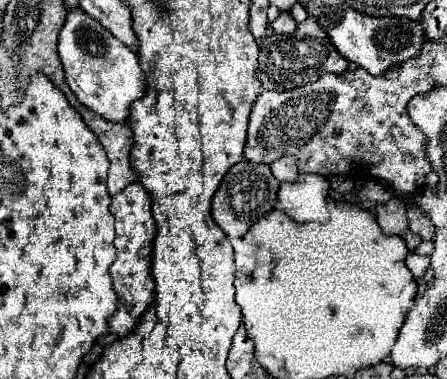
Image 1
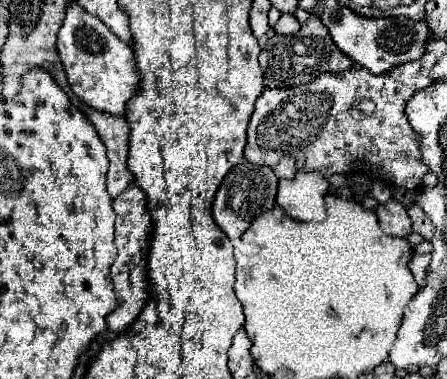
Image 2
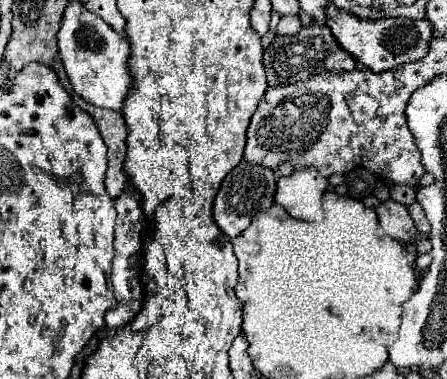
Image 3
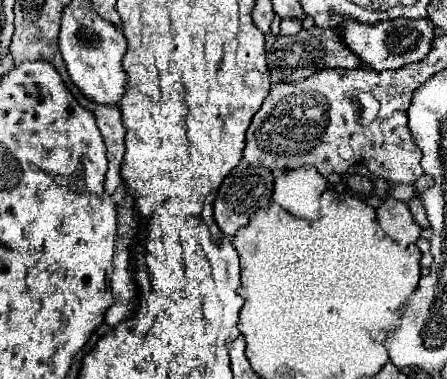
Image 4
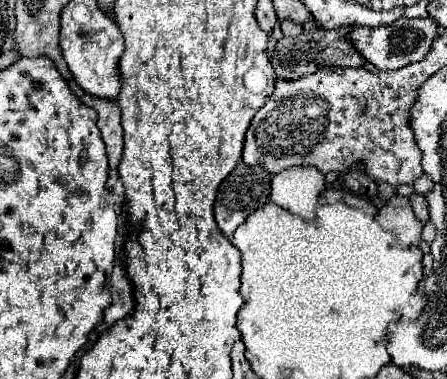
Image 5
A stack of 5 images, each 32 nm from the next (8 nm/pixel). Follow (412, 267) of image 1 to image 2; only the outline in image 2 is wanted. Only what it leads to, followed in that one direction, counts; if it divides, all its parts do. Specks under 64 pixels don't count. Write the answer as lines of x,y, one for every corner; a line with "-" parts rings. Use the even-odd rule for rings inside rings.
414,254
414,258
410,260
410,270
416,280
422,280
426,276
428,264
430,264
430,254

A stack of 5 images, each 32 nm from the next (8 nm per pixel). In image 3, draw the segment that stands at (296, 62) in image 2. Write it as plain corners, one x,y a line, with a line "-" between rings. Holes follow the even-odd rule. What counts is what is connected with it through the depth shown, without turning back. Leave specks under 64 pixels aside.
312,22
312,26
302,28
294,36
276,36
272,44
264,50
264,68
268,76
270,86
280,84
292,84
292,82
304,82
316,74
326,70
354,70
356,58
352,58
344,48
340,48
338,40
332,36
330,28
318,26

